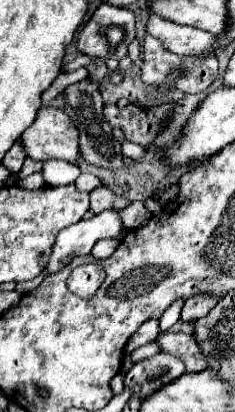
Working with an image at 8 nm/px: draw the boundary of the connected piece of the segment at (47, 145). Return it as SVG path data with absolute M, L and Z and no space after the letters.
M42 107L36 121L22 133L22 147L34 161L50 157L78 163L78 129L70 117L56 107Z

